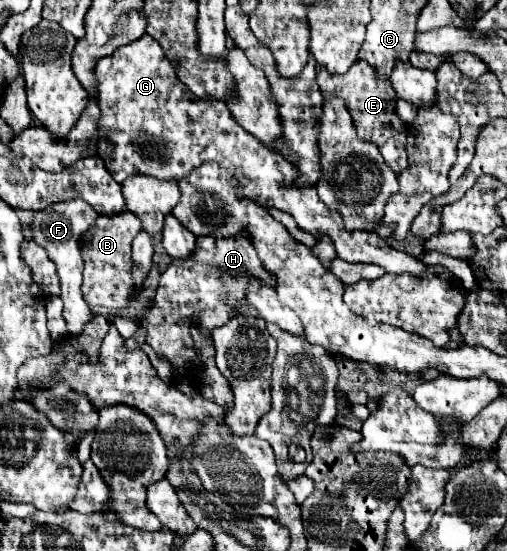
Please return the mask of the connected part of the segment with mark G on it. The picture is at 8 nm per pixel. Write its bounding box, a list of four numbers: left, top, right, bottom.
[96,35,428,275]

